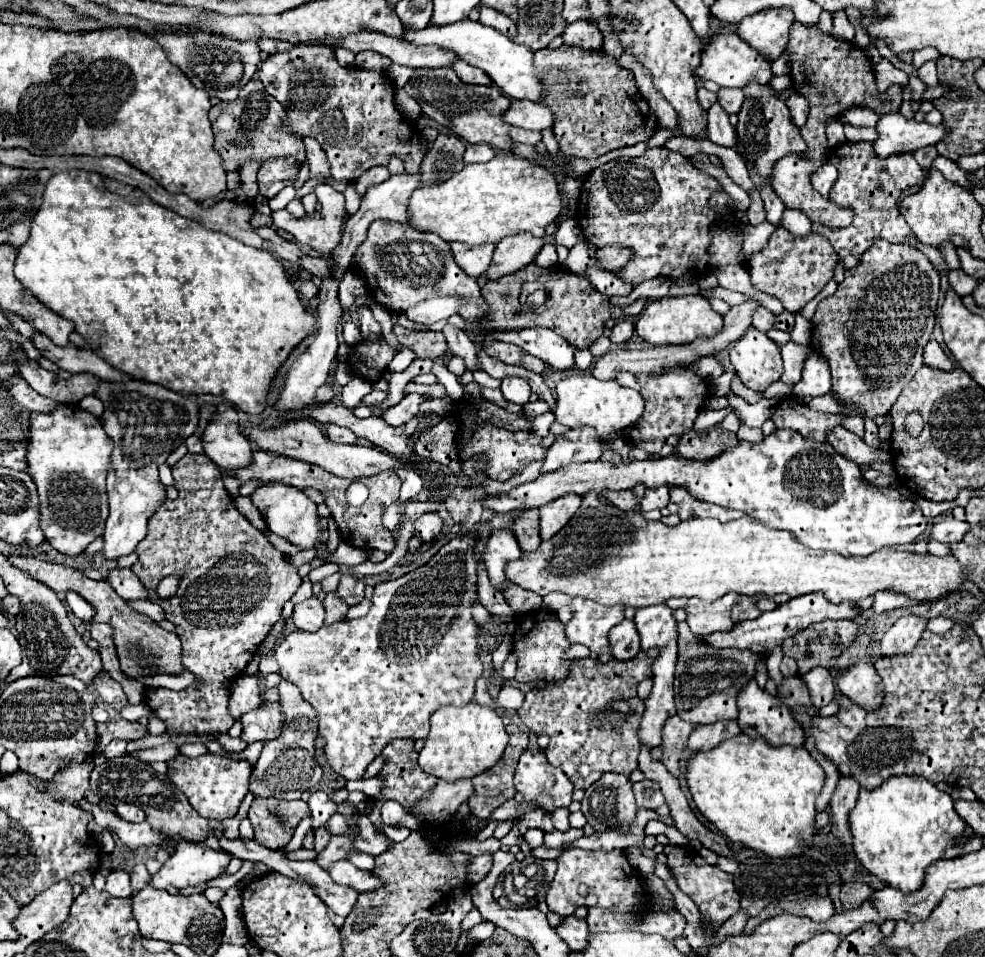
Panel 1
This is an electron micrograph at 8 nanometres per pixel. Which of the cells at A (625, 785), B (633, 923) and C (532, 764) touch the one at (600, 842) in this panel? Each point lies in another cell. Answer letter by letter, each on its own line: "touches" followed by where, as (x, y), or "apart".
A: touches (621, 824)
B: touches (595, 850)
C: apart

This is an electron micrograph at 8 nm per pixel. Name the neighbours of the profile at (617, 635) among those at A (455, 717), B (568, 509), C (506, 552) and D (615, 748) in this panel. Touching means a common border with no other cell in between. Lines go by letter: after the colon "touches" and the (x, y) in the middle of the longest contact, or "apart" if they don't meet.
A: apart
B: apart
C: apart
D: touches (626, 660)

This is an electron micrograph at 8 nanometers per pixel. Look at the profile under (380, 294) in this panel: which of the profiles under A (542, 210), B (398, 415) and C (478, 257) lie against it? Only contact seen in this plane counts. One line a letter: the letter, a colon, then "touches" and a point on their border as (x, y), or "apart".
A: touches (427, 231)
B: apart
C: touches (457, 263)

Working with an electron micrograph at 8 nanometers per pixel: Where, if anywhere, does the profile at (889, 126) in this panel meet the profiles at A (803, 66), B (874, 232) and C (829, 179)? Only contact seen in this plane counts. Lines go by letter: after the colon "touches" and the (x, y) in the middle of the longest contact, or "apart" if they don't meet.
A: touches (889, 112)
B: touches (889, 155)
C: apart

